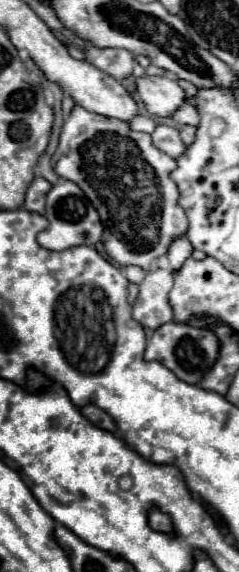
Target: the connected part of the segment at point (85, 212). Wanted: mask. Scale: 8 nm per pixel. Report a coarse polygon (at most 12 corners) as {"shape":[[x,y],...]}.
{"shape":[[59,180],[47,194],[47,250],[93,246],[103,226],[75,186]]}

